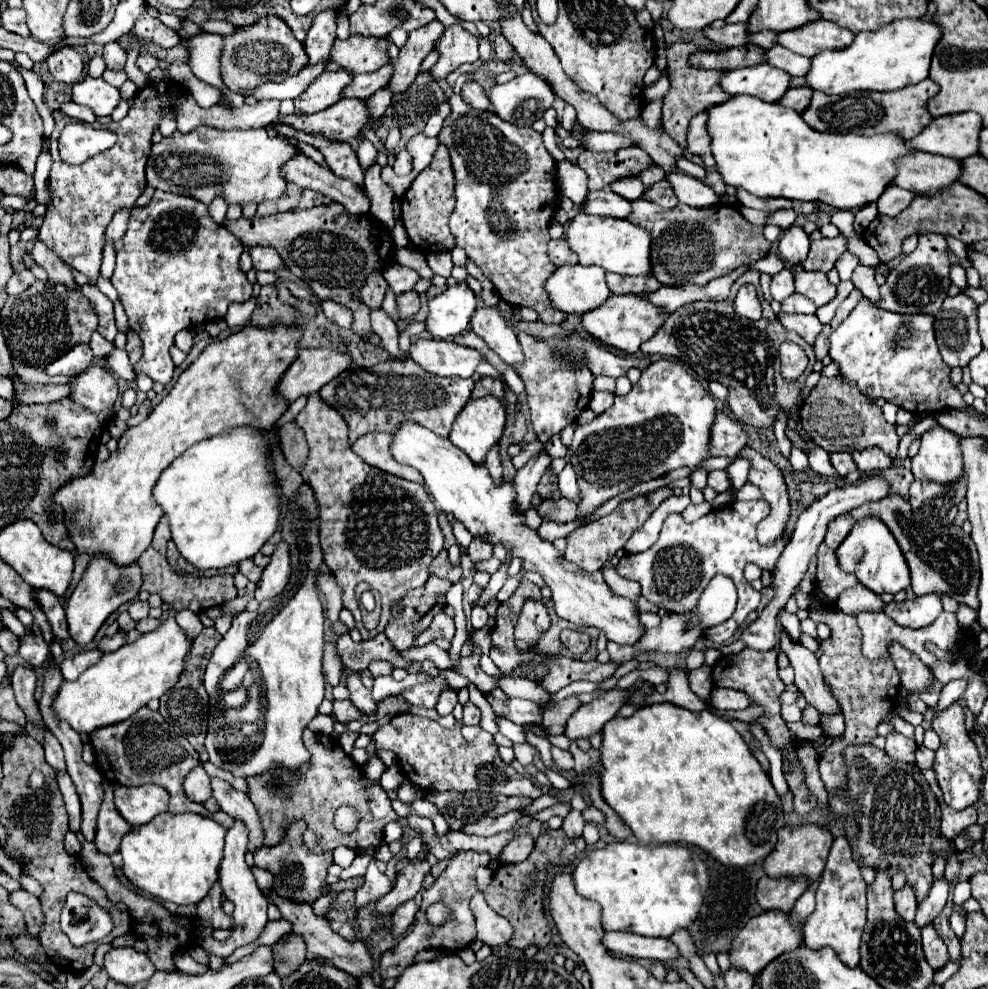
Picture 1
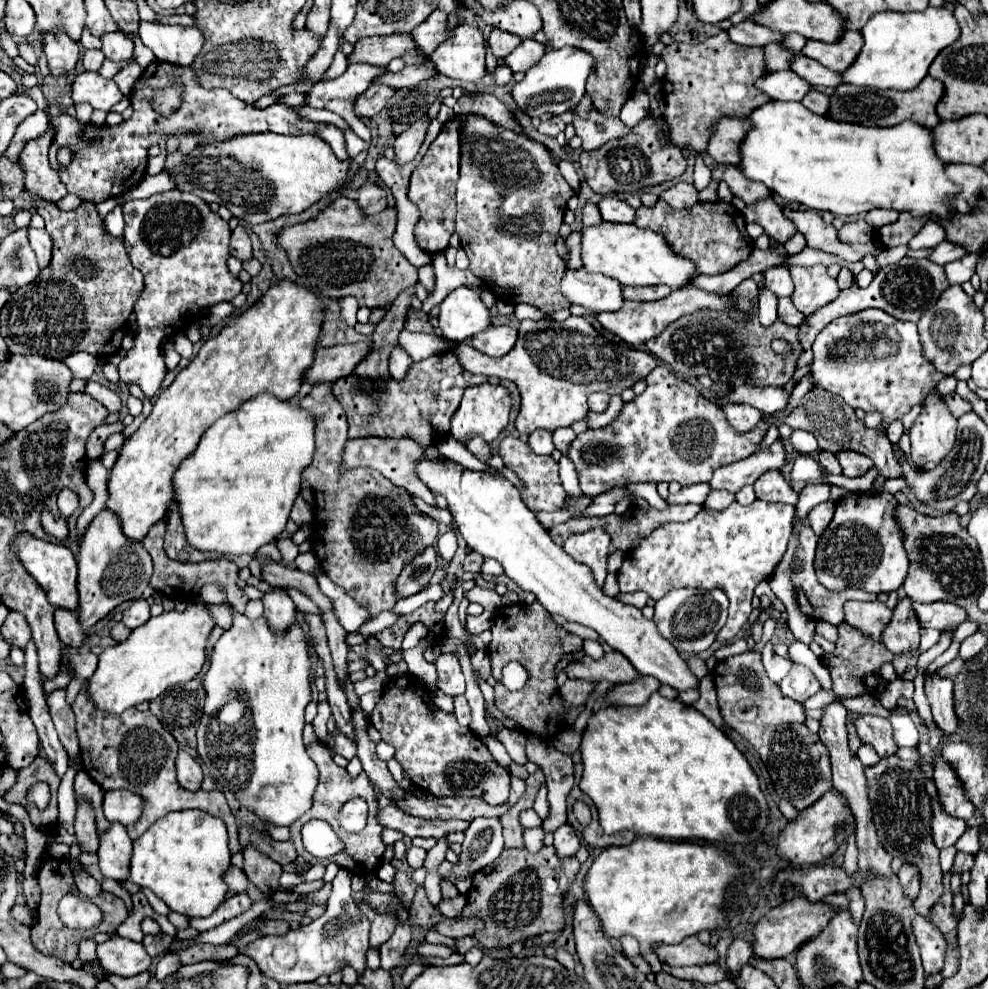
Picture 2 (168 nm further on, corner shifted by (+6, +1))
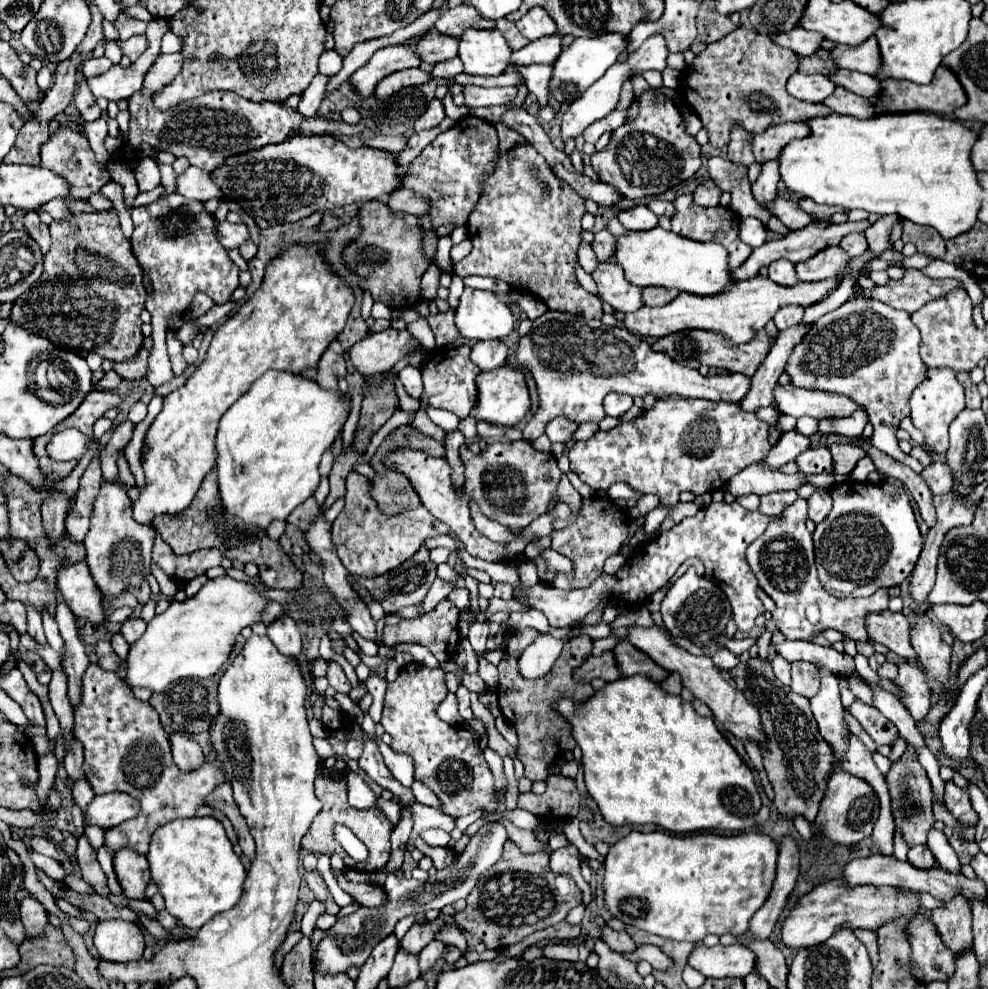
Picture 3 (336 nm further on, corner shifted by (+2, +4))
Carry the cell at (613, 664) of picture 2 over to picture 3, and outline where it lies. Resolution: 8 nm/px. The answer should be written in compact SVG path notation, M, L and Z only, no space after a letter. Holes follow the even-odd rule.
M622 640L614 648L614 654L616 654L616 660L618 660L618 668L622 670L624 676L634 676L638 672L646 672L656 682L660 682L660 680L664 680L664 678L670 676L668 670L660 668L648 654L640 652L636 646L632 646L626 640Z

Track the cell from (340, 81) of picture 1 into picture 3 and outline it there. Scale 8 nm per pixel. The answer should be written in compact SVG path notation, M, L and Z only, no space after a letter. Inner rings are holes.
M424 32L416 34L414 38L410 38L404 44L388 46L388 48L374 52L374 56L362 68L358 68L350 78L356 92L360 96L370 96L374 92L376 84L382 78L386 78L388 74L398 72L398 70L406 70L412 66L420 66L422 60L416 56L416 52L412 48L412 44L416 44L416 40L420 40L420 36L424 36Z

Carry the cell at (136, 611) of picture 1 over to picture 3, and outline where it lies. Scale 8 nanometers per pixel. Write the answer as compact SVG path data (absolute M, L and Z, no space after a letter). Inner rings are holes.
M128 618L122 628L120 628L120 634L124 636L124 640L128 642L128 646L132 646L146 630L146 622L142 618Z

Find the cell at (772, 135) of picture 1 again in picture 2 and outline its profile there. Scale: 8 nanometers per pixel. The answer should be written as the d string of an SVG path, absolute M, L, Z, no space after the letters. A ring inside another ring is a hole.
M782 101L760 105L746 119L750 121L750 131L740 143L738 169L746 179L764 183L772 193L778 193L788 201L796 201L818 211L830 211L838 217L860 215L878 207L908 211L914 217L948 217L954 209L950 197L958 187L944 179L944 163L932 149L930 131L914 121L902 121L894 127L836 123L808 111L802 103Z

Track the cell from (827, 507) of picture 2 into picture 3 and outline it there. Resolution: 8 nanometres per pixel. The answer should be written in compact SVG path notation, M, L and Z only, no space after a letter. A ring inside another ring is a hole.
M818 490L808 498L808 518L814 520L816 524L822 522L832 508L832 498L826 490Z

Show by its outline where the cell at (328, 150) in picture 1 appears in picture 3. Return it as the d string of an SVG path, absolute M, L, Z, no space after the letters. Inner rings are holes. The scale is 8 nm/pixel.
M162 54L156 58L156 62L152 64L152 68L148 70L146 74L146 80L144 80L144 86L142 90L138 90L136 94L132 94L128 98L128 112L130 112L130 132L128 132L128 146L126 146L126 152L128 154L136 154L138 146L142 142L148 142L150 146L156 146L156 150L172 150L172 154L176 158L184 156L188 158L188 162L204 172L214 172L220 164L224 164L224 160L228 156L236 156L240 152L250 152L250 150L256 150L256 148L262 148L266 144L274 144L274 142L282 142L290 136L292 128L300 128L300 134L306 134L306 128L310 130L310 134L336 134L336 136L354 136L358 134L358 128L366 128L364 122L358 122L354 126L350 124L344 124L344 122L330 122L330 120L322 120L318 116L314 118L302 118L296 110L288 110L288 108L282 108L282 104L272 104L272 102L252 102L252 100L244 100L242 96L234 94L234 92L208 92L200 98L194 98L194 100L188 100L184 104L178 104L176 108L170 108L166 112L162 110L156 110L154 104L152 104L152 96L156 92L156 74L158 74L158 80L162 84L158 86L166 86L164 82L170 82L172 80L172 74L174 74L174 68L176 64L182 64L182 54L168 54L164 56L164 64L162 64Z

